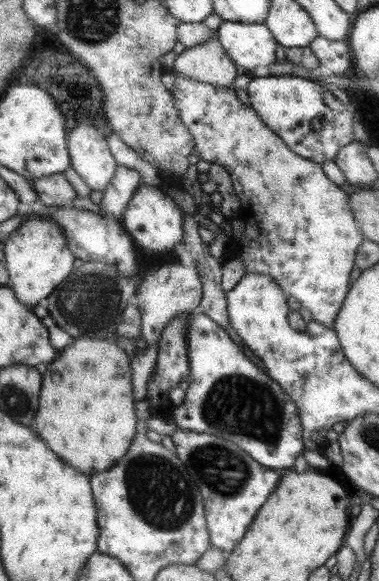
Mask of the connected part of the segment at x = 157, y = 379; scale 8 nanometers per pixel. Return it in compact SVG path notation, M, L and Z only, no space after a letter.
M177 313L175 316L172 316L163 327L157 342L156 363L147 386L145 386L145 400L149 403L152 416L171 419L174 405L170 402L167 395L168 390L177 386L176 384L187 378L189 374L186 345L188 315L189 313Z

